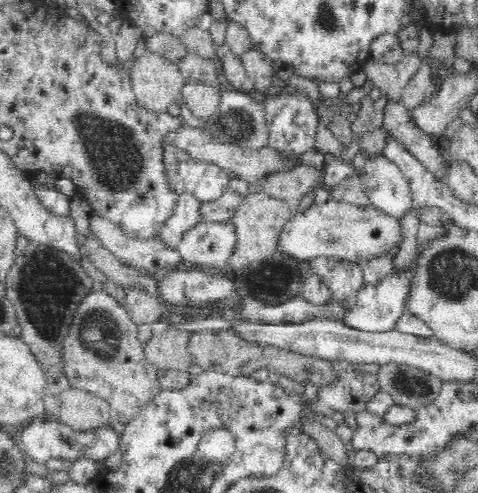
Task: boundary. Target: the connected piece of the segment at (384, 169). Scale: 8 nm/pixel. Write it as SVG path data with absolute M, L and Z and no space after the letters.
M384 154L366 159L354 178L354 190L368 196L374 207L402 218L414 208L411 186L400 167Z

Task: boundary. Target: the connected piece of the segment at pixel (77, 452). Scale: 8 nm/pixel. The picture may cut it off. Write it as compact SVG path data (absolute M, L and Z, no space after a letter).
M39 417L24 426L20 432L19 449L23 450L30 460L37 463L46 463L50 459L63 459L64 462L73 462L82 458L94 458L94 461L104 462L108 454L112 455L118 447L118 437L110 428L96 428L96 430L84 430L74 432L70 425L63 421L56 422L47 417Z

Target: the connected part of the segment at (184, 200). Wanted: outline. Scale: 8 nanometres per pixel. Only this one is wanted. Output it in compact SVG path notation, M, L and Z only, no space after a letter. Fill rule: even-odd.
M184 192L179 195L173 215L165 222L160 238L166 241L169 246L176 247L182 236L193 226L196 226L197 222L204 219L204 203L205 201L200 200L192 193Z

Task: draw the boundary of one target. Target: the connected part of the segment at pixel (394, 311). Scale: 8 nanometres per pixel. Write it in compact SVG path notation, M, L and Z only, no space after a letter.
M418 252L416 258L410 262L406 270L393 269L375 285L366 283L354 298L352 308L349 313L342 318L344 322L352 328L368 331L388 331L396 328L397 320L408 310L409 294L413 287L415 274L417 273L419 256L423 253Z

